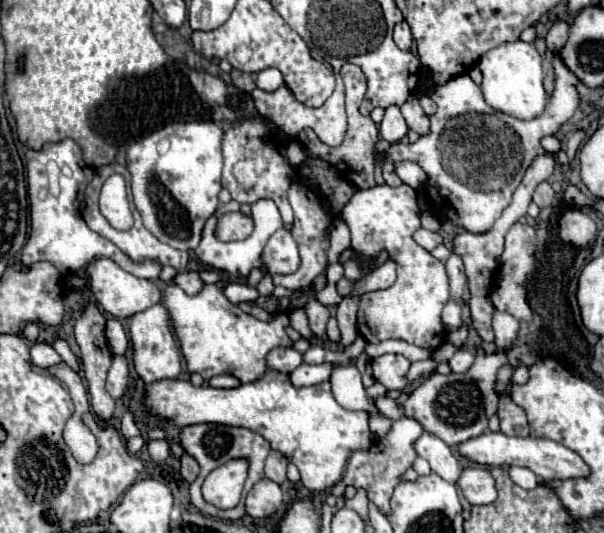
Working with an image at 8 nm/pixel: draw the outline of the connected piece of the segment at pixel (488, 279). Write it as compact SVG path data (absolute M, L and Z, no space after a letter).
M544 154L544 156L538 156L532 166L526 170L526 176L524 180L520 182L520 186L516 188L514 192L514 200L512 204L502 212L502 216L496 220L494 228L484 232L484 234L470 234L470 232L462 232L462 234L456 234L454 238L454 248L452 252L458 254L464 262L464 268L466 268L466 278L468 278L468 288L470 288L470 314L472 314L472 328L480 334L480 338L484 342L494 342L494 332L492 332L492 314L494 314L494 304L490 300L490 292L492 292L492 284L494 284L494 272L498 268L498 260L500 260L500 254L504 250L504 236L506 232L510 230L510 226L514 222L518 222L522 216L526 216L526 210L528 210L528 204L532 200L532 192L534 188L548 180L548 176L552 174L554 170L554 156L552 154Z

